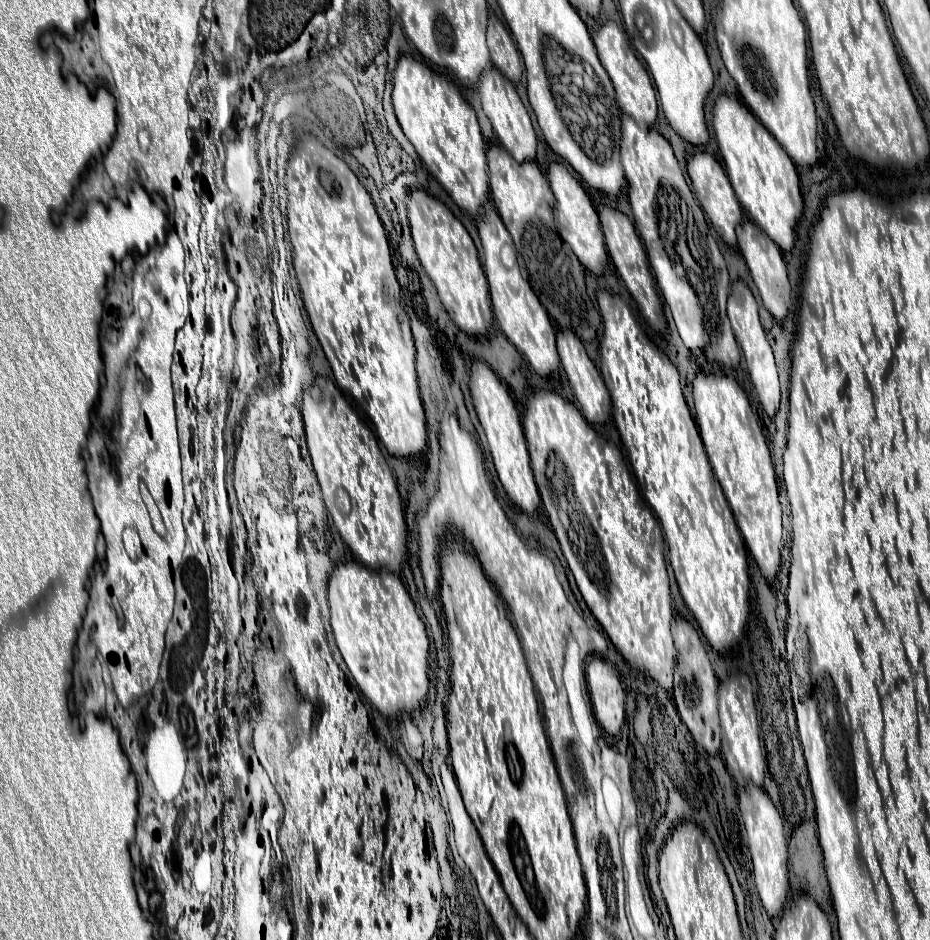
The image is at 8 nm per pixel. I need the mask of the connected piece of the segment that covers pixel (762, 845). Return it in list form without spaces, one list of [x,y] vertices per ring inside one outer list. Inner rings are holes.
[[[744,786],[744,790],[738,792],[738,808],[742,812],[746,834],[748,834],[748,848],[754,864],[752,872],[762,906],[770,916],[776,916],[782,912],[788,894],[788,870],[786,870],[788,848],[784,838],[784,820],[776,810],[776,806],[772,804],[770,796],[760,786]]]

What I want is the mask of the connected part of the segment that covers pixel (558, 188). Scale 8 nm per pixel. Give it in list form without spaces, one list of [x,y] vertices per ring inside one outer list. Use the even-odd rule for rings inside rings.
[[[558,162],[550,164],[550,168],[548,168],[548,182],[550,182],[550,188],[552,188],[554,198],[556,198],[554,216],[556,216],[556,226],[558,226],[558,232],[562,236],[562,240],[572,246],[574,254],[578,256],[578,260],[590,272],[602,274],[602,268],[604,268],[604,262],[606,262],[608,254],[606,254],[606,244],[604,244],[604,236],[602,236],[602,230],[600,230],[598,214],[596,214],[596,210],[594,210],[586,190],[570,174],[570,170],[564,164],[558,164]]]

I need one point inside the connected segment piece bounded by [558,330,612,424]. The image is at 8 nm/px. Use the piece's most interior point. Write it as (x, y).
(593, 397)

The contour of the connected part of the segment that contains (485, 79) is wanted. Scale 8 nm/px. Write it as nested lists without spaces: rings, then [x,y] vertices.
[[[488,64],[482,78],[480,78],[478,94],[482,100],[482,108],[484,108],[486,116],[490,118],[500,144],[514,156],[516,162],[534,160],[536,158],[536,134],[532,128],[532,120],[530,120],[530,116],[516,92],[514,84],[508,82],[508,78],[504,78],[500,74],[500,70],[496,70],[492,64]]]

